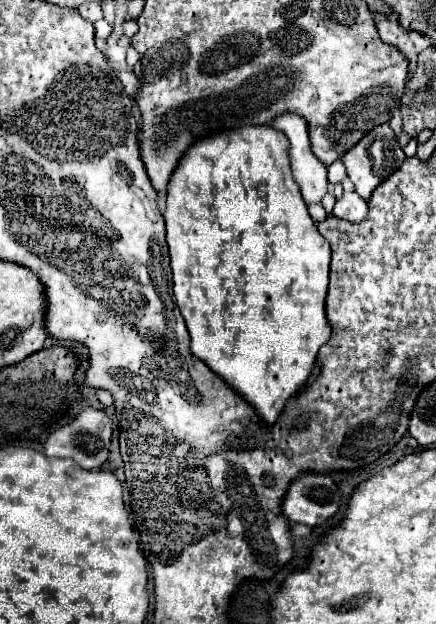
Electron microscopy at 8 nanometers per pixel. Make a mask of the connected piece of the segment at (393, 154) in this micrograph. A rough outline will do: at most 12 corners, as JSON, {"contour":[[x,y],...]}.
{"contour":[[388,124],[342,156],[356,192],[368,200],[406,154]]}

